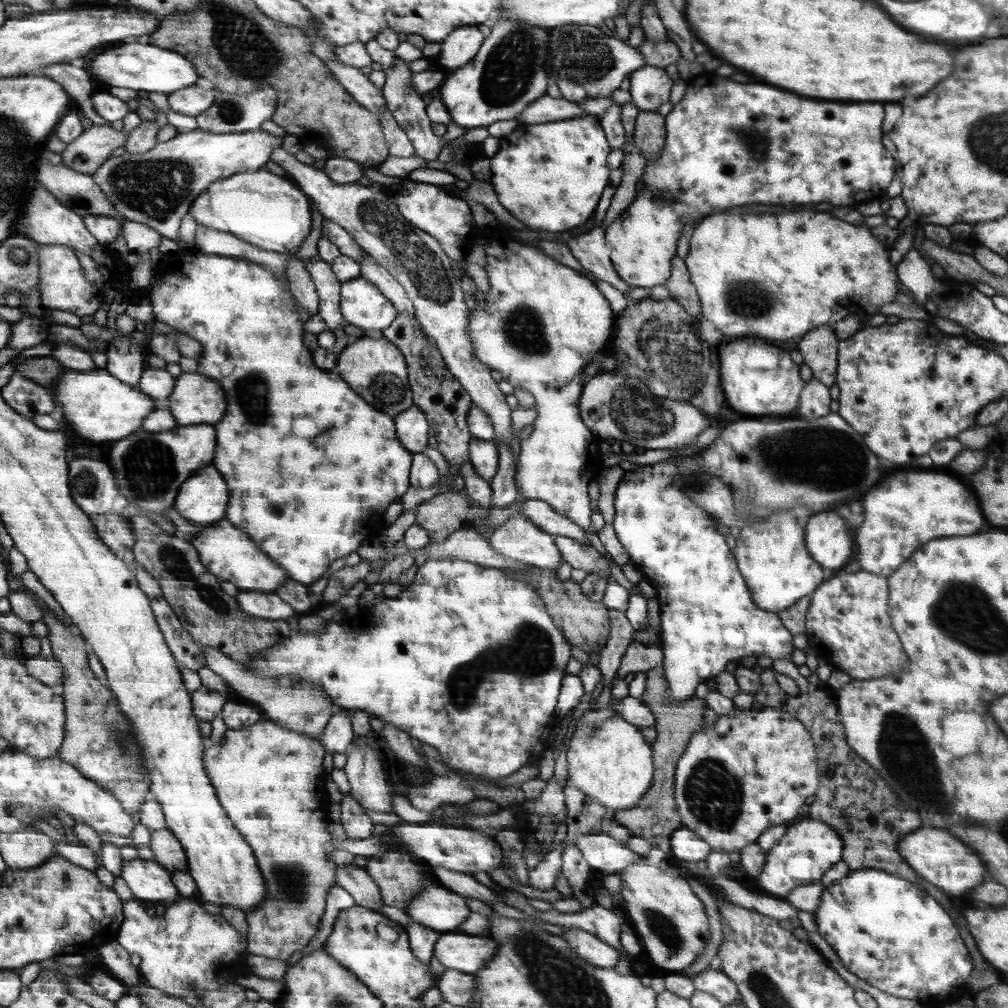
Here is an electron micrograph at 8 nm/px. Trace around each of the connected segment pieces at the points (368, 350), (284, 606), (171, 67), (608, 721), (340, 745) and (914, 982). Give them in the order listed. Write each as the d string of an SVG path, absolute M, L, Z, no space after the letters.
M367 333L351 339L341 352L336 366L350 388L380 412L395 417L413 407L413 391L405 355L383 336Z
M244 592L236 597L242 612L262 620L288 620L294 609L274 593Z
M118 44L114 48L108 48L106 52L98 54L92 60L92 66L88 64L88 74L96 76L95 80L100 84L110 84L110 86L120 86L120 88L130 88L130 90L142 91L146 93L158 92L166 95L182 90L187 86L192 86L198 80L198 72L194 69L194 63L180 53L170 49L150 46L150 44Z
M614 709L587 710L577 722L567 750L568 783L580 788L584 794L598 800L609 810L631 809L644 798L653 783L653 749L642 736L638 726L630 724Z
M344 709L332 715L327 727L323 729L323 737L320 738L328 754L346 753L350 749L356 736L352 731L352 717L353 713Z
M864 869L857 871L850 871L844 878L836 880L824 889L821 896L821 901L817 911L814 913L818 926L818 932L826 942L834 949L834 952L840 957L842 964L852 974L856 974L860 980L868 982L873 988L878 988L881 992L886 992L890 996L896 996L897 998L904 998L908 1000L917 1000L920 1004L922 1002L928 1002L928 1000L934 1000L934 1005L942 1004L948 1000L948 990L950 990L950 996L954 996L958 992L958 988L968 980L968 976L972 974L975 966L968 956L968 950L966 950L966 944L962 942L962 938L958 936L958 928L954 921L952 921L950 915L948 915L946 907L942 904L941 900L936 898L936 894L930 894L930 890L924 890L924 888L918 888L914 882L906 882L898 876L893 874L886 874L886 872L878 872L874 869Z

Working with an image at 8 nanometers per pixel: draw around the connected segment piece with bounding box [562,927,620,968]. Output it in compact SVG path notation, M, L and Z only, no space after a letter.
M565 927L562 938L569 942L574 952L585 961L600 968L612 968L620 960L619 952L612 945L606 944L601 938L585 929Z

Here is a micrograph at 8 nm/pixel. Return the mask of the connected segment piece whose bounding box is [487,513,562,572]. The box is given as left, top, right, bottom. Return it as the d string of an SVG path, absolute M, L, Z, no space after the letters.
M520 513L512 514L506 523L494 529L487 542L496 553L542 570L556 572L562 561L555 538Z

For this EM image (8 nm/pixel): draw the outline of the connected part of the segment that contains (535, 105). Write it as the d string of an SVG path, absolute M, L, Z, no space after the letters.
M546 93L546 96L540 96L515 119L519 124L533 125L554 122L555 120L568 120L575 116L584 115L591 114L585 112L582 106L576 103L552 98Z

